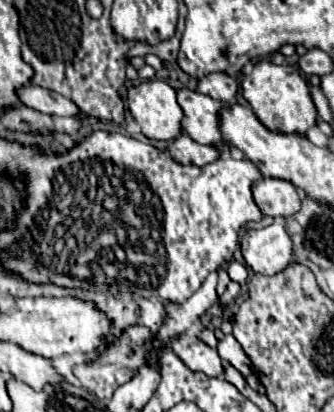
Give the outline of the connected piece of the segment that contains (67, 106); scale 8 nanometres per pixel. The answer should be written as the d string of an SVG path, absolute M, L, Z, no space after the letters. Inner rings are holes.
M25 84L17 90L19 102L25 106L31 106L33 110L39 110L43 114L57 114L57 116L77 116L79 108L61 94L55 94L53 90Z

